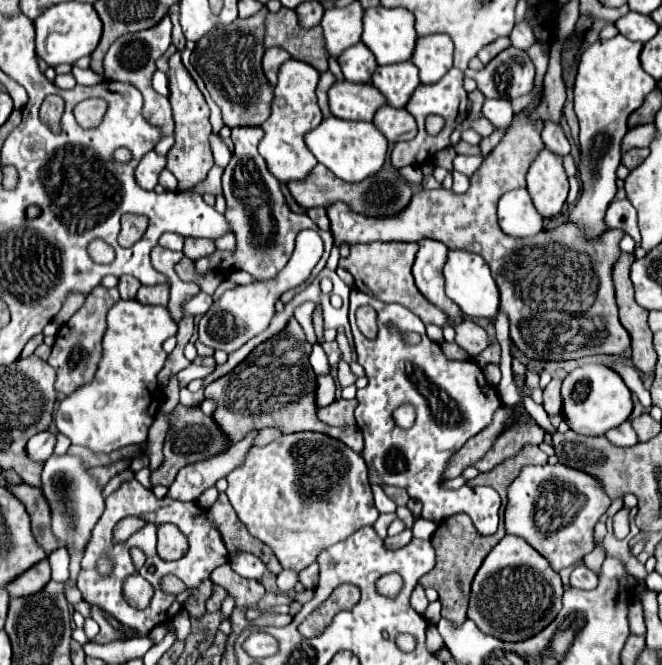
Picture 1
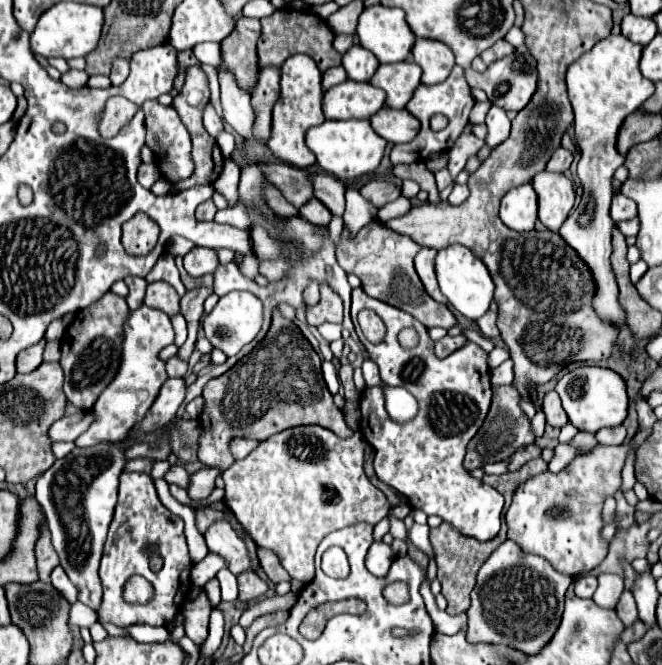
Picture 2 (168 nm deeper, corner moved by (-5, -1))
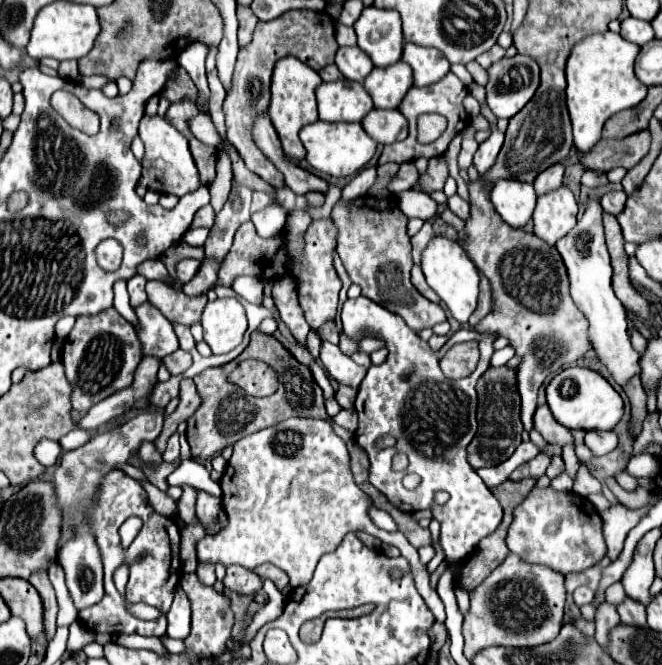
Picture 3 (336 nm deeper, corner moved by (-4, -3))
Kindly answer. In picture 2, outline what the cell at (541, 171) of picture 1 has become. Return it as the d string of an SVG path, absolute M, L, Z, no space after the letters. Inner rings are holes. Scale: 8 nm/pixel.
M543 170L533 178L531 184L539 196L539 220L549 230L557 232L573 208L573 182L565 174Z

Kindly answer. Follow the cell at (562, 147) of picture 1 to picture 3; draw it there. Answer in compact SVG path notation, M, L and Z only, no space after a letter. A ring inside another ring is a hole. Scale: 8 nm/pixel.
M554 164L550 168L546 168L544 172L540 172L534 180L534 190L536 190L536 196L542 196L542 194L548 194L556 188L562 186L562 176L564 176L564 166L562 164Z

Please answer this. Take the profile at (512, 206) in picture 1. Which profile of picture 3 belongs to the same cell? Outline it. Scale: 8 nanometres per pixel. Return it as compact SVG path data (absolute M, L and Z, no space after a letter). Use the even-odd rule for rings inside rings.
M498 180L490 192L496 212L514 228L522 228L534 212L536 192L534 186L520 180Z

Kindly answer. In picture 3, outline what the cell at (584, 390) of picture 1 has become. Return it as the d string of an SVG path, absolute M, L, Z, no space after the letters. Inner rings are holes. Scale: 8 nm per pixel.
M566 368L550 380L546 386L546 404L554 420L570 430L612 430L624 414L624 404L620 394L590 368Z

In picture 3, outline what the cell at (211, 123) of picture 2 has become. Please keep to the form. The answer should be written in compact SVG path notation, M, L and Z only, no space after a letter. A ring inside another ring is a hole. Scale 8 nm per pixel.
M192 42L184 48L184 52L178 56L178 66L184 68L188 72L188 76L192 78L192 82L196 84L200 96L198 96L198 104L202 106L208 96L210 96L210 90L208 90L208 82L206 82L206 70L204 70L204 60L208 56L210 48L204 46L202 42Z

